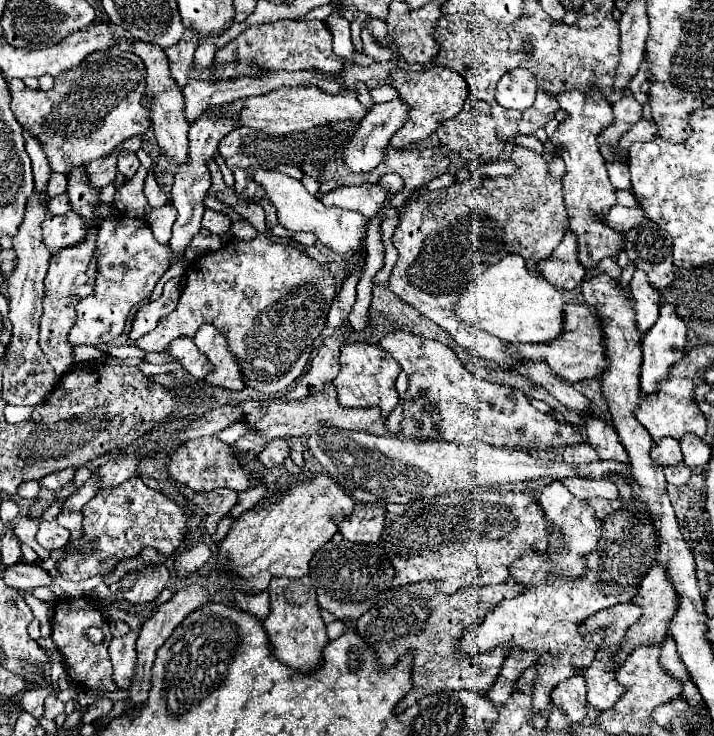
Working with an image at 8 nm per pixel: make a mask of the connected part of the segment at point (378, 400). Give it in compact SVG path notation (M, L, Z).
M347 343L341 347L341 371L335 377L337 387L337 403L341 407L377 407L381 415L389 417L389 413L397 407L399 395L395 391L395 379L401 371L399 363L381 347L361 343Z

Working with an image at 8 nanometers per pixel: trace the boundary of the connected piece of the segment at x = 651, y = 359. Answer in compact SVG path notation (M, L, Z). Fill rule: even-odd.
M673 303L661 305L657 323L643 335L643 365L641 365L641 393L653 393L657 383L667 377L667 369L685 353L687 327L677 315Z

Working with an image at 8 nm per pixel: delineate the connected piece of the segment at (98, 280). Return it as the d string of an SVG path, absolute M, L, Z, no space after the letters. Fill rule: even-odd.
M117 215L97 219L97 273L95 273L95 291L81 299L75 307L77 319L67 335L67 343L101 347L117 339L123 329L129 311L139 301L151 297L157 281L169 267L169 249L153 237L151 231L145 231L145 221Z

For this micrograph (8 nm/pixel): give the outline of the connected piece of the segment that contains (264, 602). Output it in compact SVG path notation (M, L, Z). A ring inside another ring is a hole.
M235 591L233 601L241 611L255 615L259 621L263 621L269 615L269 591L261 591L257 595L245 595L241 591Z

